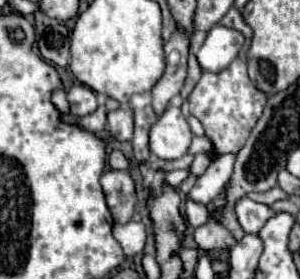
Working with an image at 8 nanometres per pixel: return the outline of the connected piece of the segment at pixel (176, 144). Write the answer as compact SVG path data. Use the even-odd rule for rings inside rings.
M169 107L149 131L149 151L159 159L179 159L187 153L193 133L179 107Z

